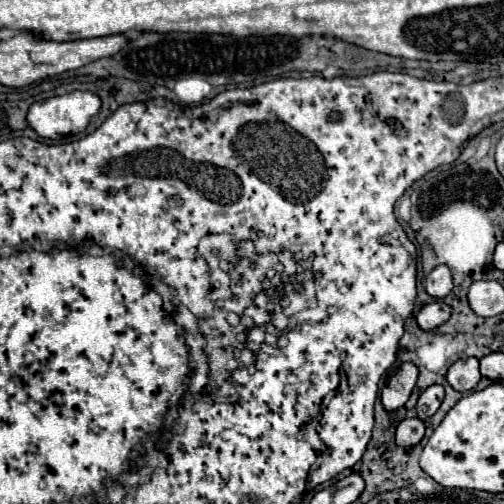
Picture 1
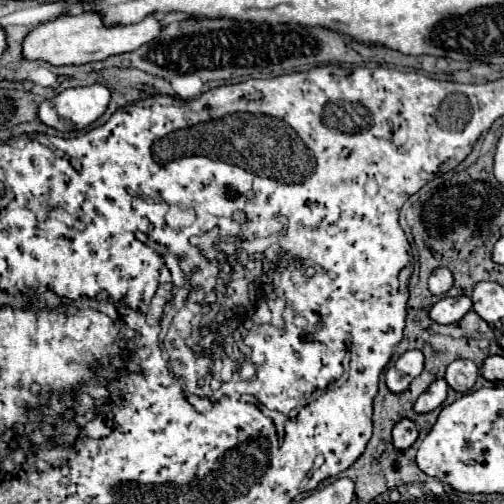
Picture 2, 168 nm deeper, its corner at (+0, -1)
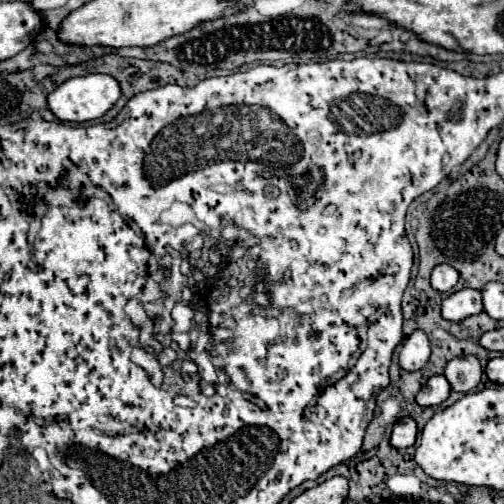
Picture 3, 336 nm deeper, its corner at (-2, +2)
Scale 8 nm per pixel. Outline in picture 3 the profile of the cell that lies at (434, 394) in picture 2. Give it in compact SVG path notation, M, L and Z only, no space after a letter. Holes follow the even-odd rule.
M432 376L426 386L416 394L416 402L420 406L438 406L450 394L450 384L444 376Z

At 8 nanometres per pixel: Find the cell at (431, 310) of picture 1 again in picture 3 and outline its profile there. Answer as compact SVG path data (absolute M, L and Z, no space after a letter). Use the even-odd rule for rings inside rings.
M464 288L464 290L452 292L442 302L442 316L450 322L460 322L460 320L474 316L478 312L484 312L482 292L474 290L474 288Z

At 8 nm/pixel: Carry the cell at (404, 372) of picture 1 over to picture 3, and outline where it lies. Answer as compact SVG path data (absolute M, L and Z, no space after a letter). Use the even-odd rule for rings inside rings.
M414 330L406 340L400 350L400 366L408 372L420 370L430 358L430 340L426 332Z

